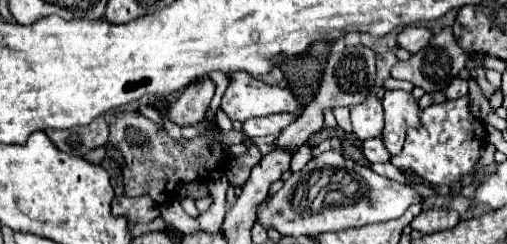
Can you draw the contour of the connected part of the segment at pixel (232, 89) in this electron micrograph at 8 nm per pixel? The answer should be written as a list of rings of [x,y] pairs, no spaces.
[[[235,73],[229,77],[229,87],[223,95],[221,109],[231,121],[239,123],[271,113],[301,113],[299,103],[289,89],[263,83],[249,73]]]

